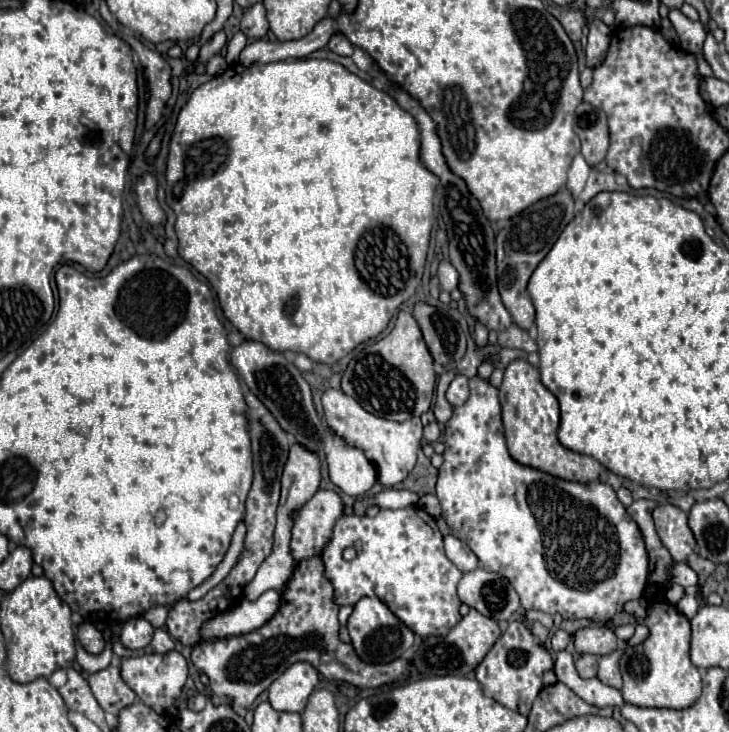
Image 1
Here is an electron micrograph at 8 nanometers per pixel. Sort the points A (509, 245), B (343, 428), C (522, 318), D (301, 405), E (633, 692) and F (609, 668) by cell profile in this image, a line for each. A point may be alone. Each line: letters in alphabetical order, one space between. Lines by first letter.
A C
B
D
E
F

